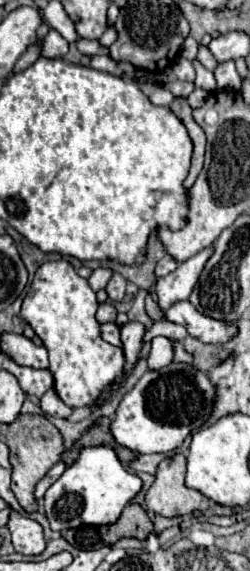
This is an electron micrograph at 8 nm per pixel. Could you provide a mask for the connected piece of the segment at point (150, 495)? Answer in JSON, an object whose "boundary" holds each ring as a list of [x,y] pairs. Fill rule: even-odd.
{"boundary":[[[176,453],[166,457],[156,471],[156,481],[146,493],[146,505],[150,511],[162,517],[178,517],[194,511],[206,511],[210,501],[184,485],[186,457]]]}

